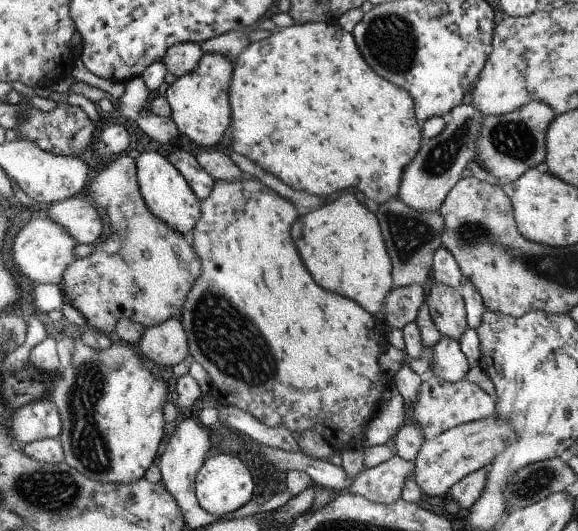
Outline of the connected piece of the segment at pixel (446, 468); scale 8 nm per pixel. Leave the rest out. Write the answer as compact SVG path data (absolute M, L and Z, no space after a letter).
M496 415L490 419L457 425L452 429L436 435L431 440L425 440L414 458L414 483L418 489L428 496L440 496L449 492L460 480L468 474L486 469L489 473L495 457L507 445L508 439L513 439L513 427L509 421L500 421Z

